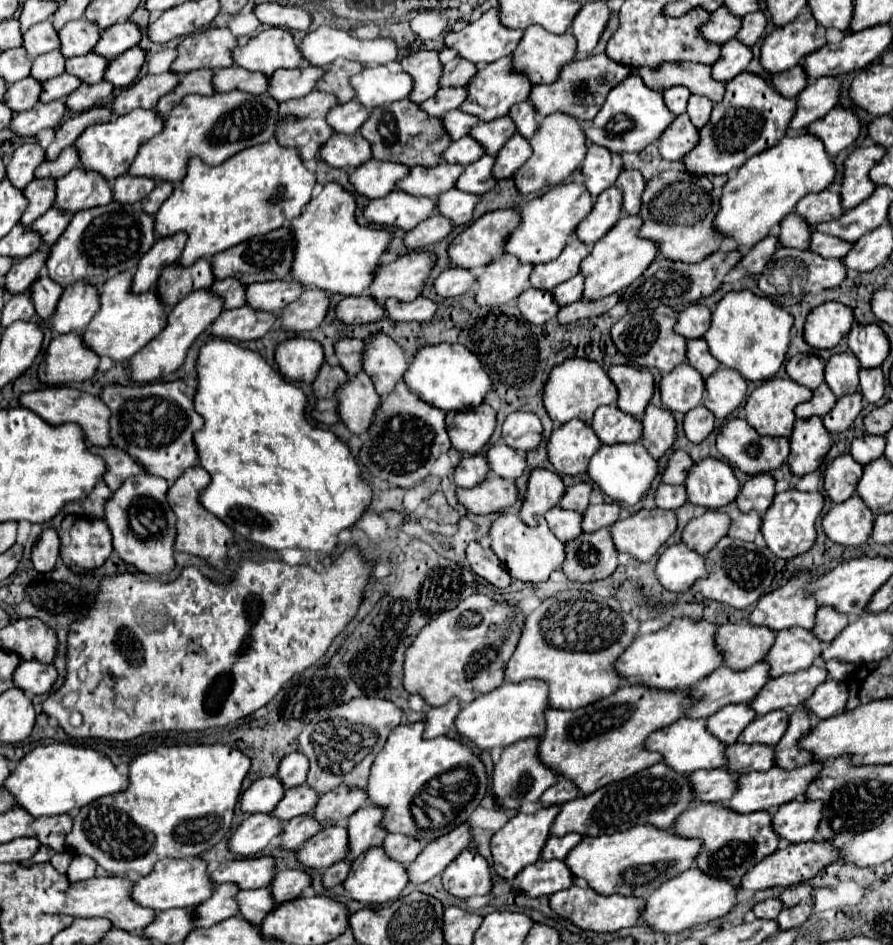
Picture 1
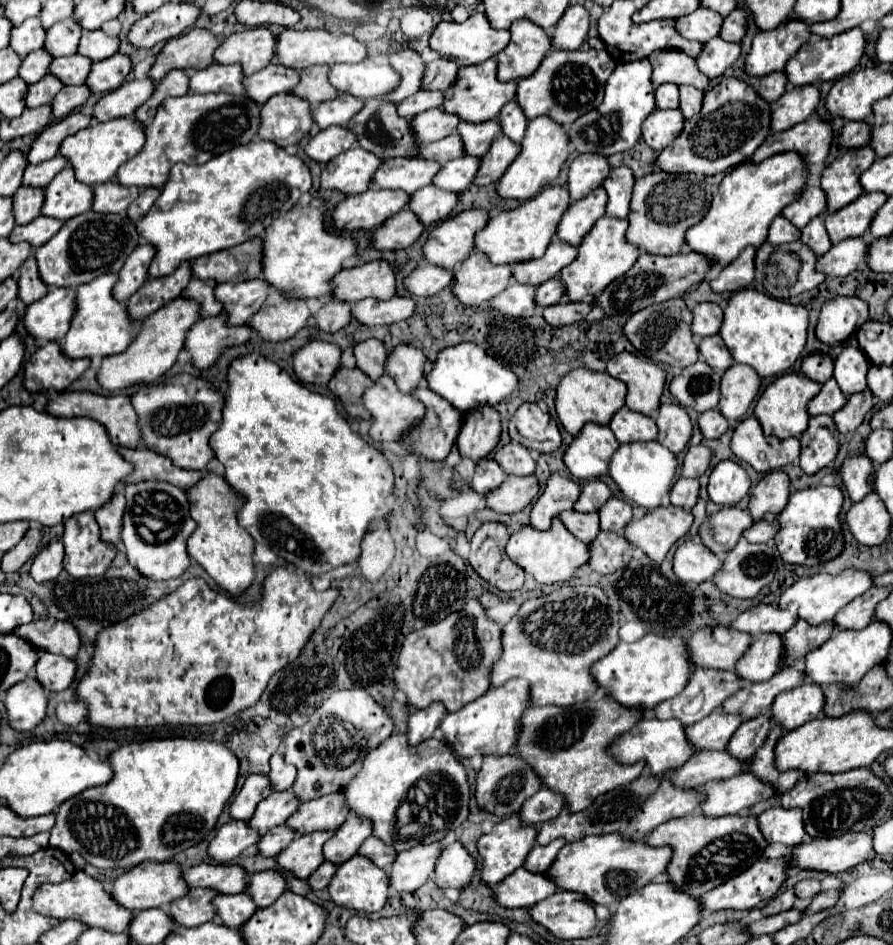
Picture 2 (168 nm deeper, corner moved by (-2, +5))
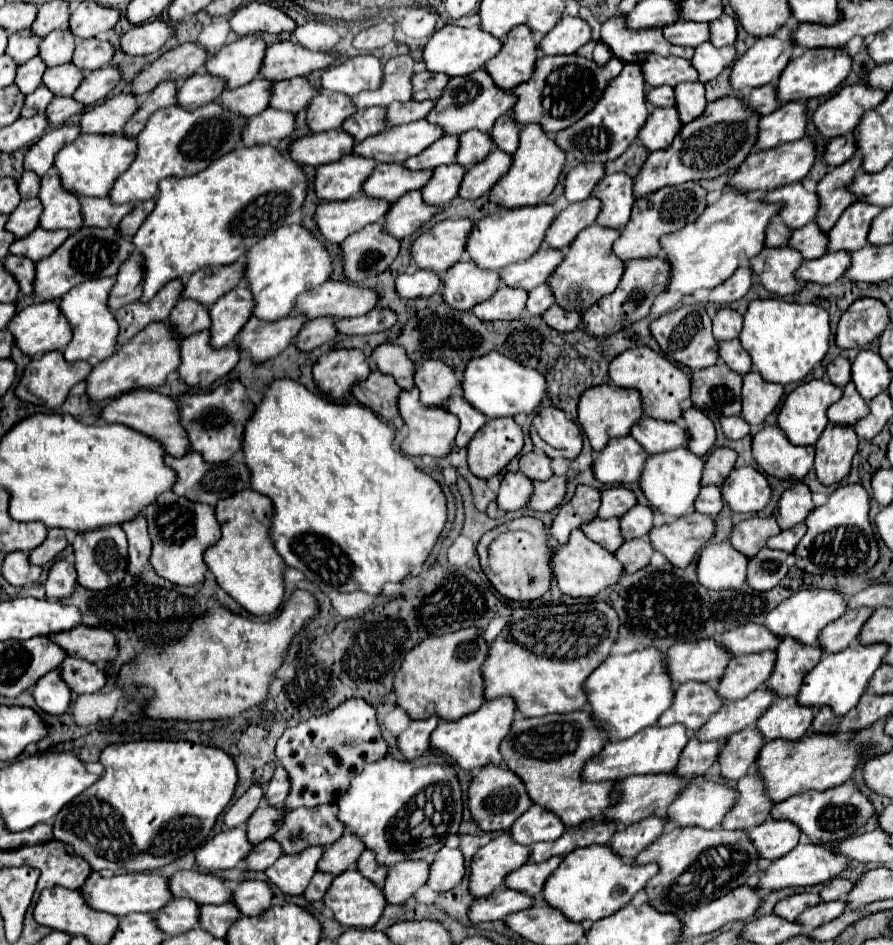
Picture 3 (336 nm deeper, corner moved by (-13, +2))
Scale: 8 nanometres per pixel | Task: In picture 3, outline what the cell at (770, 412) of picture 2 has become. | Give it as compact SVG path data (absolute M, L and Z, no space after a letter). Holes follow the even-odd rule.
M811 380L805 382L801 386L797 386L783 402L783 408L777 414L777 422L781 426L781 430L787 434L787 438L791 440L791 444L795 446L807 446L807 444L815 444L819 434L825 430L825 426L829 424L827 420L827 408L837 402L843 396L843 390L831 382L825 380Z

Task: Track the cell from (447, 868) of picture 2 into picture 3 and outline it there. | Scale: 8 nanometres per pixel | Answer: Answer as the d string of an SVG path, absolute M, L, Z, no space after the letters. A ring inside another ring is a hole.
M443 846L437 852L437 858L431 862L427 886L435 892L445 892L457 886L465 876L465 866L463 866L463 854L459 850L451 850Z

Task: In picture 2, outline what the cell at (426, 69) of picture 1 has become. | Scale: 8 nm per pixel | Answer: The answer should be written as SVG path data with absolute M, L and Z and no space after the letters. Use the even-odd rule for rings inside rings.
M404 49L404 51L398 51L398 53L390 55L390 65L402 75L402 81L400 81L400 87L384 99L402 103L406 97L420 91L420 81L424 77L426 63L422 61L420 53L416 53L412 49Z

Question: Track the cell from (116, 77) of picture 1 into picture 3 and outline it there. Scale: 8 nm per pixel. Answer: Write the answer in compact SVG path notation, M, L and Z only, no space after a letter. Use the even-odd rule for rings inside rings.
M107 66L107 68L99 68L95 72L87 72L83 82L79 84L79 88L75 90L73 98L79 100L83 106L93 106L95 102L103 100L119 82L121 74L117 68Z

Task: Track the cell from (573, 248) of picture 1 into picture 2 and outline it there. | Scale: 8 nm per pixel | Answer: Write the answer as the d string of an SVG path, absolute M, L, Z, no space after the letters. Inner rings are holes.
M554 239L552 245L548 245L546 255L536 261L524 261L512 265L512 275L518 283L526 285L542 285L544 281L550 281L560 275L560 271L570 265L576 259L578 247L568 245L560 239Z

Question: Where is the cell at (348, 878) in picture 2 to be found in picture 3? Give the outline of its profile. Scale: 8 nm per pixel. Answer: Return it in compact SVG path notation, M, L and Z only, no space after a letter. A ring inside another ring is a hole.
M355 868L333 878L323 904L333 912L333 920L351 928L373 928L387 906L383 890L363 880Z

